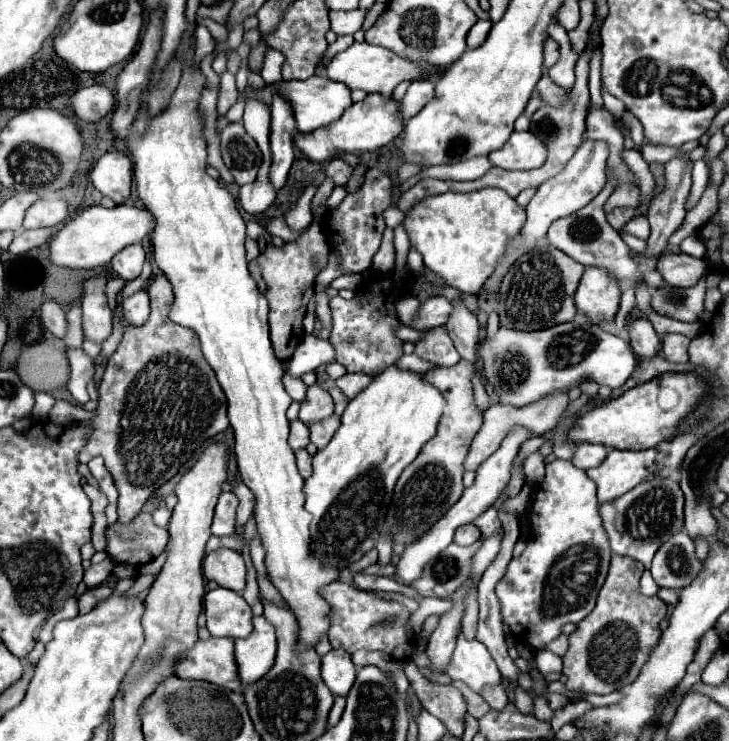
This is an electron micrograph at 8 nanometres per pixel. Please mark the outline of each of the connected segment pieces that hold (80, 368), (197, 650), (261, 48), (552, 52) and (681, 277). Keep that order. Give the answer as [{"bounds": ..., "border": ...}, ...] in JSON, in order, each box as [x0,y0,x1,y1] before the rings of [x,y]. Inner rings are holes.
[{"bounds":[66,348,96,404],"border":[[[80,348],[78,350],[68,350],[68,362],[70,362],[70,368],[72,368],[72,374],[70,374],[70,380],[68,380],[66,388],[76,402],[86,404],[90,400],[86,386],[94,376],[96,364]]]},{"bounds":[174,638,240,692],"border":[[[216,638],[198,640],[192,650],[182,654],[176,662],[174,672],[180,678],[204,680],[216,686],[226,686],[230,690],[240,692],[240,680],[234,664],[234,640],[232,638]]]},{"bounds":[250,40,268,72],"border":[[[260,40],[260,44],[250,52],[250,68],[254,70],[254,72],[258,72],[260,70],[260,64],[262,64],[262,60],[264,60],[264,52],[268,50],[268,46]]]},{"bounds":[544,38,560,68],"border":[[[548,38],[548,40],[546,40],[546,46],[544,46],[544,68],[550,68],[550,66],[556,64],[558,54],[560,54],[558,50],[560,50],[560,44],[558,44],[556,40]]]},{"bounds":[656,254,708,288],"border":[[[662,254],[656,262],[656,270],[662,274],[662,278],[670,284],[670,286],[678,286],[678,288],[688,288],[694,286],[700,278],[700,274],[704,274],[704,270],[708,268],[706,260],[696,260],[688,254]]]}]

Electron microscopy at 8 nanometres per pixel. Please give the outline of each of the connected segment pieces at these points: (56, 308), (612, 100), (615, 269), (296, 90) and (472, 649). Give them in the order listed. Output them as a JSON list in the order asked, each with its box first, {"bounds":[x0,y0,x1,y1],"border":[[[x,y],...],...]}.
[{"bounds":[42,302,68,338],"border":[[[44,302],[42,304],[42,324],[56,338],[64,338],[68,332],[68,320],[66,320],[66,314],[58,302]]]},{"bounds":[601,85,625,118],"border":[[[601,85],[601,91],[604,108],[613,114],[616,118],[621,118],[625,112],[625,106],[623,102],[608,93],[603,85]]]},{"bounds":[548,182,642,286],"border":[[[608,182],[604,186],[604,190],[582,210],[558,218],[550,230],[548,230],[548,242],[550,246],[566,252],[570,258],[574,258],[576,262],[580,262],[582,266],[596,266],[596,268],[604,268],[608,270],[620,284],[630,284],[630,286],[638,286],[642,282],[642,272],[638,268],[638,264],[630,258],[630,248],[622,242],[620,234],[606,222],[604,216],[604,202],[608,200],[608,196],[612,194],[612,182]]]},{"bounds":[242,76,352,132],"border":[[[310,76],[308,80],[290,80],[290,82],[280,80],[280,82],[274,82],[274,84],[268,84],[268,86],[260,88],[260,90],[254,90],[254,88],[246,86],[246,90],[242,92],[244,100],[250,100],[250,98],[260,100],[266,106],[272,104],[274,94],[282,96],[290,104],[292,114],[296,118],[296,128],[300,132],[312,132],[312,130],[316,130],[320,126],[326,126],[326,124],[334,122],[352,104],[350,90],[342,82],[334,82],[334,80],[326,78],[326,76]]]},{"bounds":[444,634,502,694],"border":[[[458,634],[456,650],[448,666],[444,668],[444,674],[450,676],[450,680],[464,682],[476,694],[482,694],[484,688],[494,688],[502,684],[498,666],[488,654],[486,646],[476,638],[464,640],[460,634]]]}]

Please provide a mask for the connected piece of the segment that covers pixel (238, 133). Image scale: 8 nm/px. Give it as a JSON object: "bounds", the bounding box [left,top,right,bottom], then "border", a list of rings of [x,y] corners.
{"bounds":[220,122,262,186],"border":[[[240,122],[224,126],[220,132],[220,140],[224,164],[232,172],[236,184],[244,186],[254,182],[262,164],[262,154],[258,150],[258,144],[246,134],[244,126]]]}

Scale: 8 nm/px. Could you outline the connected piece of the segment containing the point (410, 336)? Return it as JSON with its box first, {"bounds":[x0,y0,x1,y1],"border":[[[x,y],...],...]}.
{"bounds":[396,324,426,344],"border":[[[402,324],[396,334],[400,334],[406,342],[414,342],[414,344],[416,344],[420,338],[424,338],[426,332],[424,332],[424,330],[412,330],[410,326],[404,326],[404,324]]]}

